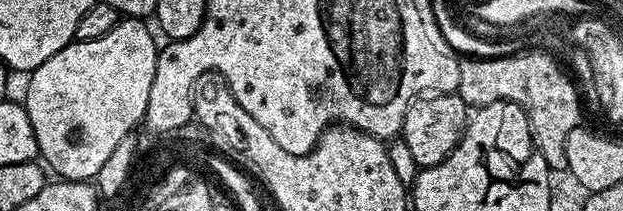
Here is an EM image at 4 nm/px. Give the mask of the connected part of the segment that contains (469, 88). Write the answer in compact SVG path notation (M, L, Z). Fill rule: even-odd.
M521 49L515 54L502 55L496 58L461 58L460 68L458 69L458 89L455 94L462 97L462 101L468 104L469 108L475 109L485 107L494 101L506 100L508 103L516 103L528 118L528 124L532 130L532 139L536 142L536 147L542 153L546 161L549 172L567 172L566 165L566 137L574 128L581 126L580 107L582 111L582 95L578 90L577 84L555 63L557 61L547 50L537 49L538 51L527 51Z

